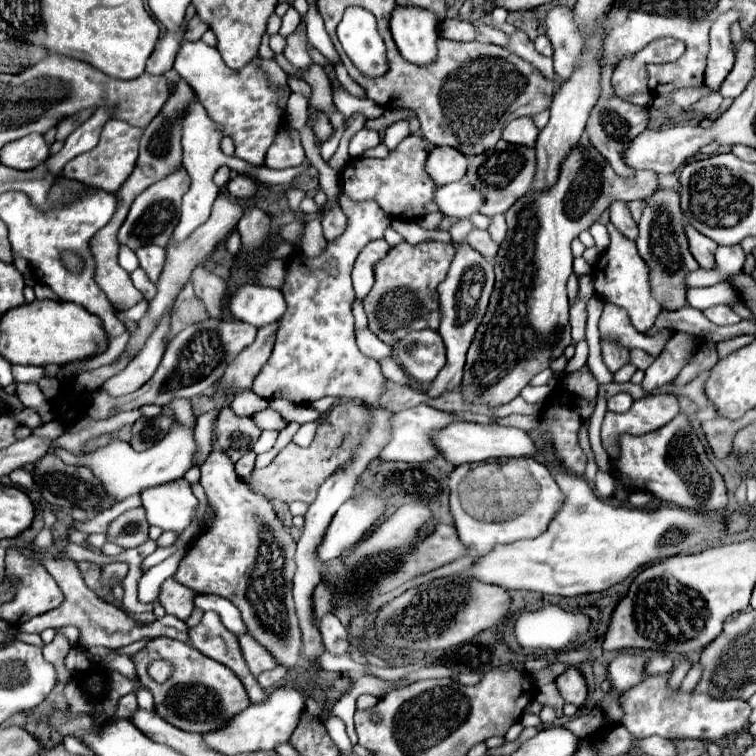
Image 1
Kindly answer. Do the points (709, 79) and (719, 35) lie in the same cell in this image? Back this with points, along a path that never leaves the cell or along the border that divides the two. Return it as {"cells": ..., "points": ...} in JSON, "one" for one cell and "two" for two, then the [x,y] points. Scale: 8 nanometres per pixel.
{"cells":"one","points":[[724,50]]}

